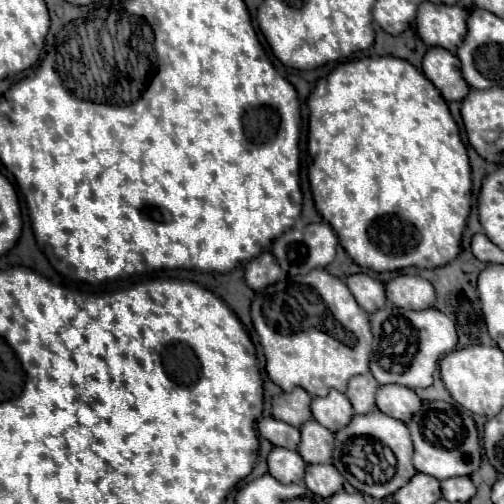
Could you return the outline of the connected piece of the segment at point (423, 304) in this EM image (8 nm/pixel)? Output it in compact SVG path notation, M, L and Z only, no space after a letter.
M404 274L386 284L386 298L406 310L426 310L434 306L434 286L414 274Z

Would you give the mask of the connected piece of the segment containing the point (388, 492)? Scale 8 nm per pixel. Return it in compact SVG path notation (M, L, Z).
M372 410L366 416L354 416L352 422L344 430L336 432L332 464L344 476L344 480L348 480L360 494L370 494L372 498L378 498L378 500L392 496L398 488L408 484L408 480L416 474L416 468L412 466L412 438L410 438L406 424L378 410Z

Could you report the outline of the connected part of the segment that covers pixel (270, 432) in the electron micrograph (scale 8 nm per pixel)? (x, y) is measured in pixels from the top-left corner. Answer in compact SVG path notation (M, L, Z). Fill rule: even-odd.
M262 418L258 420L258 432L270 440L274 446L280 448L288 448L288 450L296 450L300 444L300 432L298 428L280 422L276 418Z

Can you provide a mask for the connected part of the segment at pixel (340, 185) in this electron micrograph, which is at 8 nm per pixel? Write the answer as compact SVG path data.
M402 58L350 60L316 82L308 96L308 108L308 170L314 204L334 228L348 256L358 266L376 272L394 272L410 266L432 270L454 260L470 214L472 180L466 146L434 84Z

